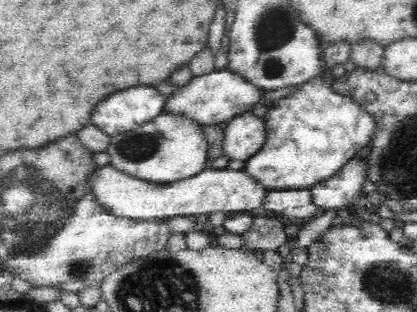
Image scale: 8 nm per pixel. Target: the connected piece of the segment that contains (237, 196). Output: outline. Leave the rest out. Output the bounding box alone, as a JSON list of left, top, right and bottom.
[93,164,270,219]

